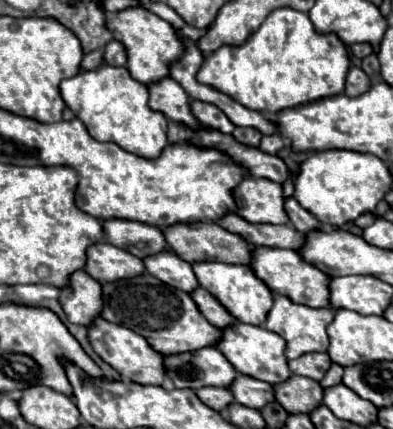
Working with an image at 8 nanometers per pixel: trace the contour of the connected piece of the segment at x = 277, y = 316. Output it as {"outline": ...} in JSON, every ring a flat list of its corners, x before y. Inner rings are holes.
{"outline":[[274,295,274,305,266,317,264,327,278,333,284,341,286,341,286,357,288,359,296,359,304,353,324,353,328,349,328,335,326,335,326,327,332,323,334,319,334,311,330,307,308,307,308,305,298,305,292,303,288,297,284,295]]}

